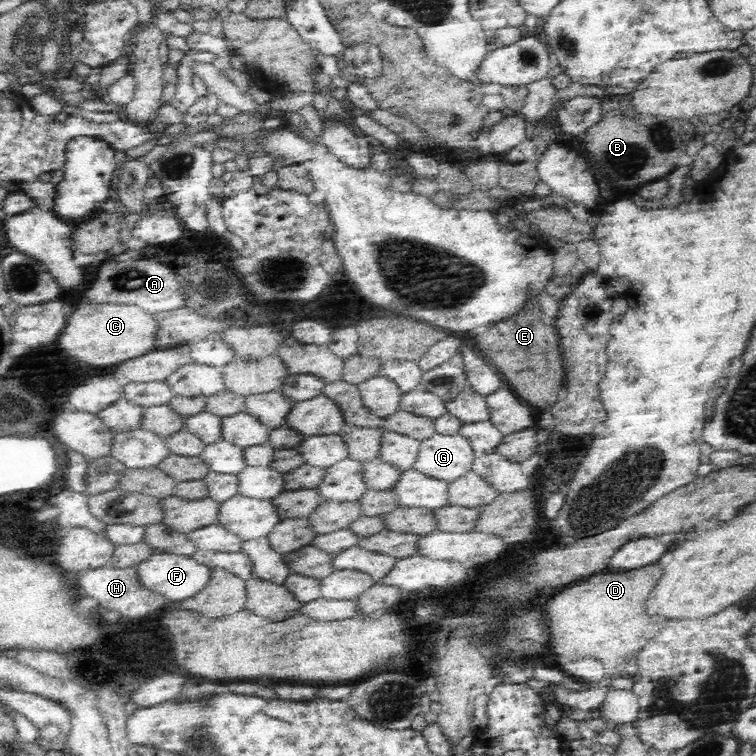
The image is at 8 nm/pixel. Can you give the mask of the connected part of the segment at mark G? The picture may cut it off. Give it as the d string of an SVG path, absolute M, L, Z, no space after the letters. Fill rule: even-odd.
M436 433L421 441L414 468L426 476L449 484L472 471L474 464L472 441L466 435Z

